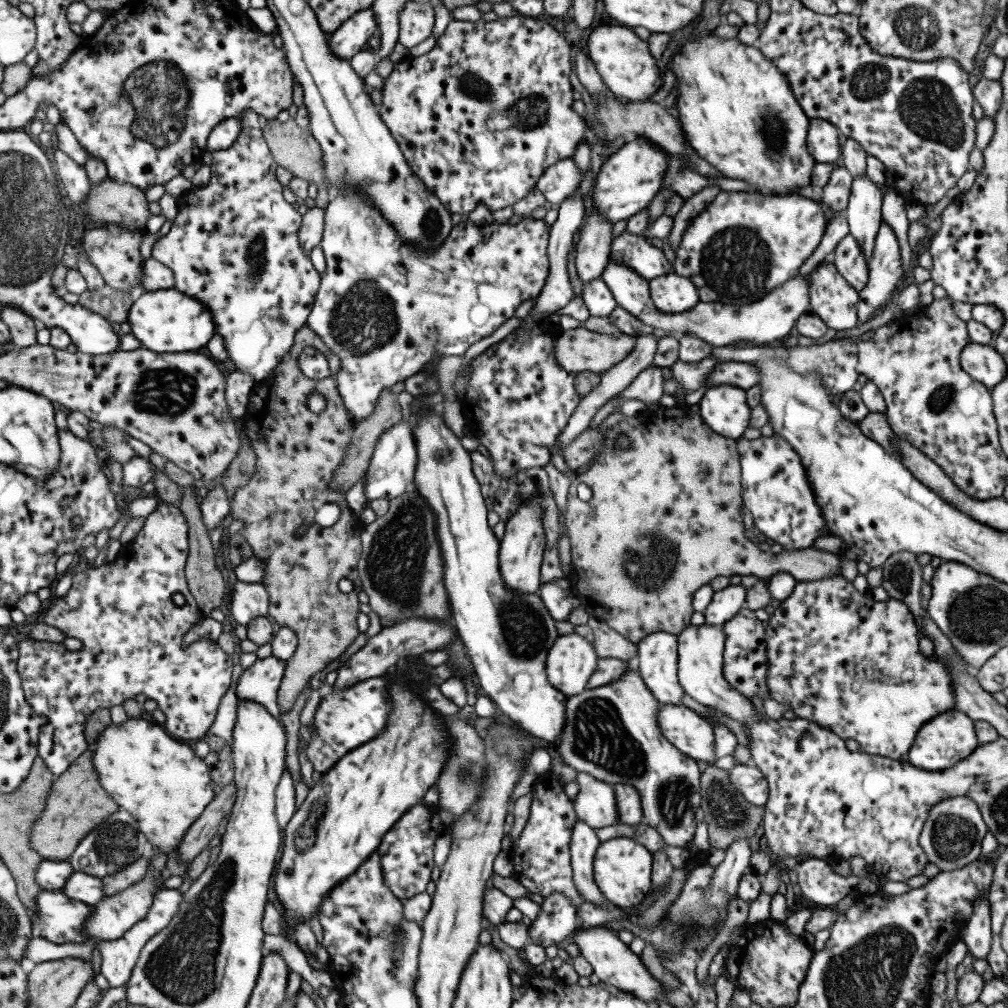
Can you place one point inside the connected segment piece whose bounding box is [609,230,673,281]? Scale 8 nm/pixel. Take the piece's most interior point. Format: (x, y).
(642, 257)

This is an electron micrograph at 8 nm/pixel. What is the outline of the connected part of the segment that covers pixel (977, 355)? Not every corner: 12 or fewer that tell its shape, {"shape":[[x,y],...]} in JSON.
{"shape":[[967,344],[961,367],[986,388],[1007,375],[990,345]]}

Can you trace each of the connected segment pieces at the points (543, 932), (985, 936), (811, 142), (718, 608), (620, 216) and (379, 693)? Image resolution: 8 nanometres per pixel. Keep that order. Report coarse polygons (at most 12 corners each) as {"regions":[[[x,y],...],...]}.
{"regions":[[[562,893],[541,898],[529,943],[546,949],[576,927],[578,910]],[[989,894],[974,900],[962,933],[970,954],[987,960],[992,948]],[[809,119],[807,149],[817,163],[839,164],[839,130]],[[743,582],[715,591],[703,612],[706,624],[723,625],[747,602]],[[631,137],[603,160],[593,209],[614,224],[661,190],[669,153]],[[382,677],[332,687],[305,747],[324,775],[384,730]]]}

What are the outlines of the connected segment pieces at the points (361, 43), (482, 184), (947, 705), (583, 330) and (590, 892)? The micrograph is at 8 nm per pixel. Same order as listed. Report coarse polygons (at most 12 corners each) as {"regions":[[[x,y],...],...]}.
{"regions":[[[372,7],[329,35],[330,52],[350,61],[367,47],[378,23]],[[520,14],[397,62],[381,119],[451,213],[589,138],[574,50]],[[841,574],[765,623],[792,717],[909,762],[955,706],[905,602]],[[561,328],[558,364],[601,374],[635,349],[634,335]],[[576,819],[569,846],[574,886],[584,902],[610,906],[594,879],[600,841]]]}

